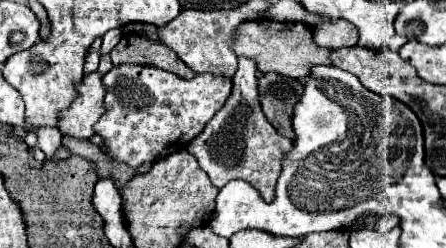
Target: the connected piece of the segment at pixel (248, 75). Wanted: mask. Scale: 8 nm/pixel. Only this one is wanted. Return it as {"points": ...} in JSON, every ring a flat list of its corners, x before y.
{"points":[[238,58,238,70,232,78,232,92,226,104,206,124,202,134,190,142,188,150,196,156,200,168,216,188,222,188,232,178,242,178,250,182,266,202,274,200,282,158,292,150,292,140,278,134,262,114,258,102,258,66,252,58]]}

